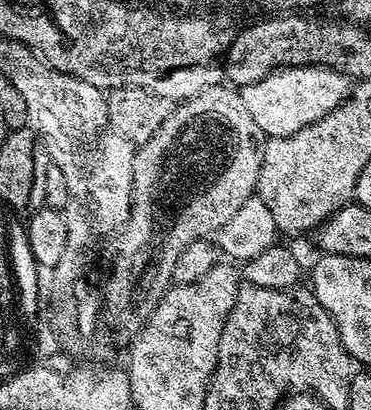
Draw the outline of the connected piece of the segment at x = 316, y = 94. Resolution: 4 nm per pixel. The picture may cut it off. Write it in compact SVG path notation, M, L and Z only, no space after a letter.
M305 64L295 68L277 68L269 72L258 82L252 82L240 89L244 98L244 106L248 106L248 111L252 114L252 119L256 126L266 137L287 136L296 134L296 130L304 130L312 122L320 122L324 114L336 110L336 106L344 103L352 95L352 80L342 72L337 72L334 68L325 68L323 64Z

